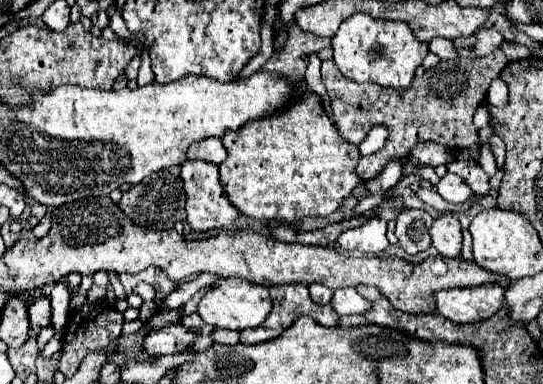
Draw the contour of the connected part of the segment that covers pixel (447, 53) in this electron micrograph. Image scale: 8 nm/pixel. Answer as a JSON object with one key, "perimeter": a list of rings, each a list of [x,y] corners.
{"perimeter":[[[435,38],[429,42],[429,50],[435,52],[441,60],[451,60],[451,58],[457,58],[457,50],[455,50],[455,44],[447,38]]]}

